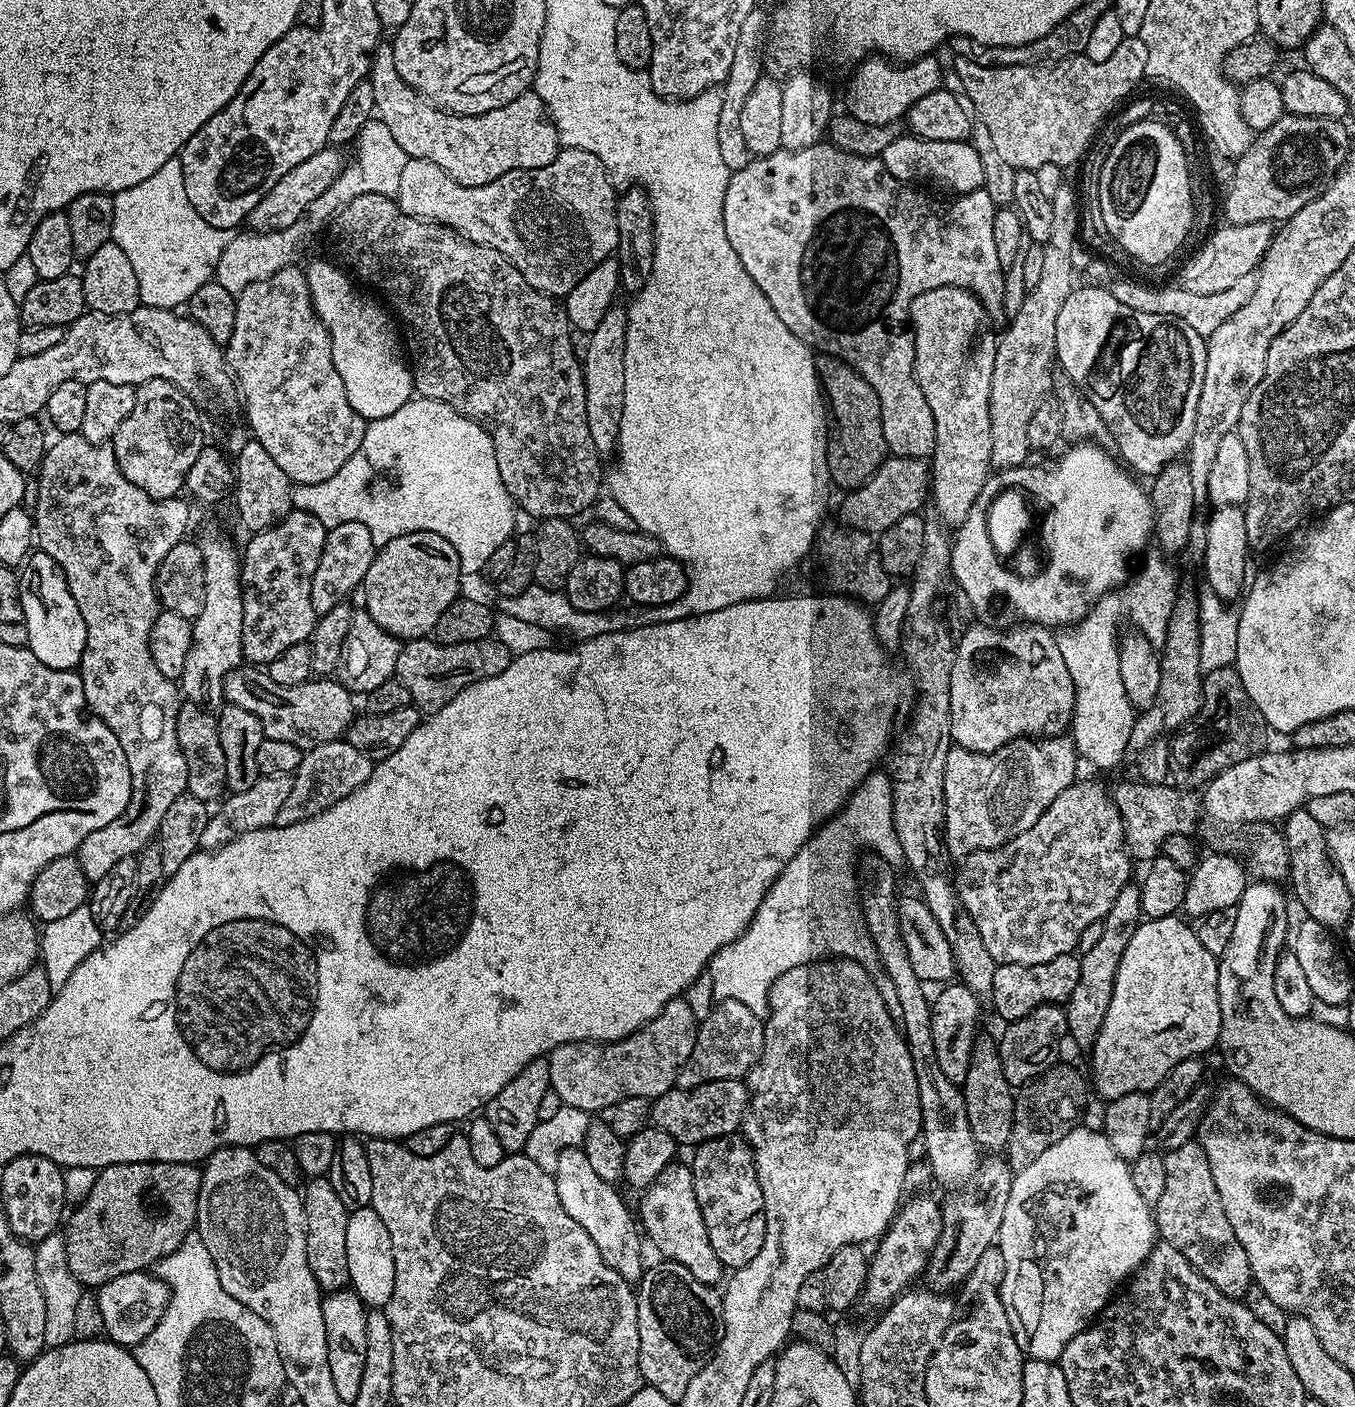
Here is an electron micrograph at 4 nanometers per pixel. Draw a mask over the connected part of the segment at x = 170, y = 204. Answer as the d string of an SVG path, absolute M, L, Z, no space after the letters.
M179 159L166 162L162 170L150 174L146 182L130 186L112 196L114 222L112 223L111 243L122 246L130 266L134 266L134 275L138 277L140 303L145 308L170 308L173 310L187 305L188 300L198 290L198 286L208 283L216 274L216 267L230 239L229 233L222 228L211 228L190 206L186 198L186 182L182 178L182 166Z

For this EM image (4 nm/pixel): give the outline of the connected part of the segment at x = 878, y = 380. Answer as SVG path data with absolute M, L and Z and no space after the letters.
M821 142L803 148L798 152L785 152L783 150L770 154L769 156L758 156L749 159L747 166L742 170L731 173L728 178L728 185L726 186L726 198L724 199L724 225L726 226L726 238L730 242L730 246L734 246L734 254L738 254L738 258L742 262L742 266L746 270L746 274L750 274L752 281L758 286L758 290L762 290L762 294L766 294L766 298L770 302L770 306L774 306L774 314L778 314L778 318L782 318L782 322L786 322L786 326L795 336L798 337L802 343L808 345L809 348L815 350L820 354L827 354L829 356L836 356L840 360L844 360L858 373L862 378L866 378L866 382L870 382L870 386L874 390L874 394L878 394L878 402L880 403L880 413L882 414L882 434L884 435L884 443L887 451L893 456L909 456L915 460L924 460L931 457L934 446L936 445L936 431L934 430L934 414L930 414L930 402L926 402L926 394L922 394L922 390L916 381L916 373L912 370L912 359L914 358L914 338L916 333L913 325L910 323L908 311L914 302L914 298L918 298L918 294L922 294L926 290L934 290L938 286L946 286L947 284L957 284L959 288L967 288L969 292L980 300L980 304L984 307L984 311L988 313L989 317L996 318L1004 311L1003 306L1003 292L1005 284L1005 269L1000 267L998 262L998 249L994 247L994 214L998 207L990 198L990 194L982 187L976 192L969 192L967 196L956 196L949 204L935 204L932 200L927 200L920 191L915 187L909 186L903 180L895 180L890 174L890 170L886 170L883 159L879 155L864 156L860 152L844 152L841 148L836 147L831 142Z

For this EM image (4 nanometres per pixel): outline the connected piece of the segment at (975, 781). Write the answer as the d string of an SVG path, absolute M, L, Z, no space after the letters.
M1068 734L1049 736L1037 740L1032 738L1011 740L1008 744L1003 744L996 752L987 754L971 752L965 748L953 746L946 754L946 774L944 775L944 843L947 851L952 854L957 852L958 855L964 856L960 858L968 858L971 857L973 852L991 852L997 848L1003 848L1018 834L1030 830L1030 826L1034 826L1034 822L1038 822L1038 818L1042 818L1042 814L1050 806L1050 802L1054 802L1054 798L1058 798L1058 794L1062 794L1062 790L1069 788L1077 779L1076 760L1078 761L1076 744L1073 742L1071 735Z

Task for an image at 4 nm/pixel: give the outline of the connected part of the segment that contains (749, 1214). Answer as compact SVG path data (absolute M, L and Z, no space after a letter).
M733 1134L695 1145L690 1159L694 1194L710 1234L710 1246L725 1269L735 1270L758 1258L766 1238L766 1214L762 1186L758 1182L752 1148L743 1135Z

